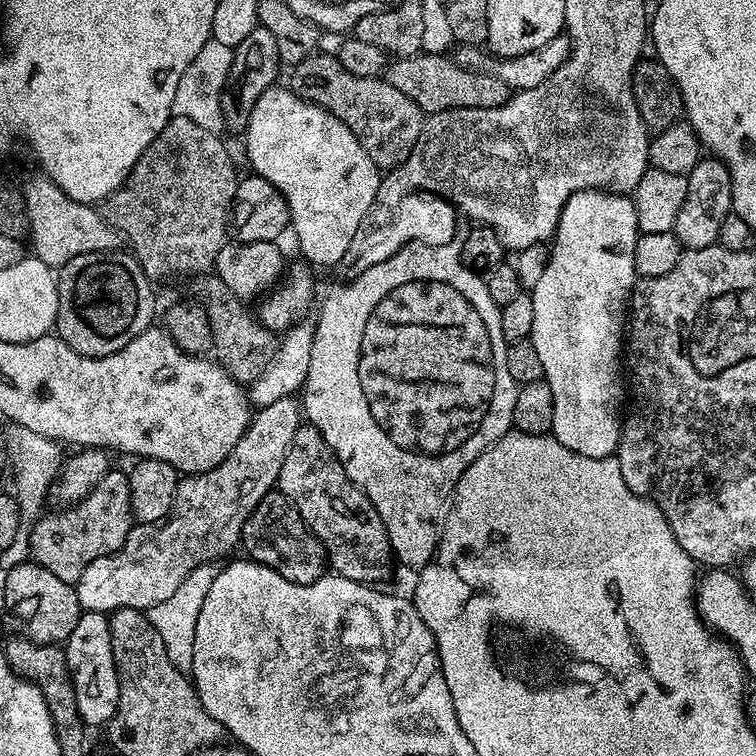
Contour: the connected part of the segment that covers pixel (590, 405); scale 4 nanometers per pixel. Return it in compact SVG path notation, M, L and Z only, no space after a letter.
M593 190L590 192L576 192L566 202L566 206L560 215L560 221L556 227L556 235L551 241L552 253L536 280L536 285L530 288L530 295L534 302L534 326L532 327L531 341L534 350L538 350L538 358L542 361L544 380L550 386L553 395L553 424L551 435L556 437L566 450L577 452L586 457L599 460L611 457L616 447L620 445L620 425L622 423L622 401L626 396L626 388L622 383L622 345L626 340L626 317L630 312L632 293L638 283L636 267L634 266L634 246L637 233L635 231L624 233L624 216L631 217L634 212L634 204L631 199L620 194L613 194L607 190Z

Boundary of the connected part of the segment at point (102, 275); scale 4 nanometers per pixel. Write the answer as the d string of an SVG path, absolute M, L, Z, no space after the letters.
M124 250L82 254L59 269L58 312L55 335L83 356L109 356L138 334L153 327L153 281L140 268L135 256Z

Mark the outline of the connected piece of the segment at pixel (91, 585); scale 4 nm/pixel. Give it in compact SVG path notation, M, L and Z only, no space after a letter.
M287 396L278 402L270 402L270 406L260 408L253 415L248 429L244 431L244 437L238 442L238 446L234 446L234 450L230 450L230 454L218 466L214 466L205 472L188 474L177 483L176 486L176 502L167 520L163 521L159 526L154 524L136 524L130 530L130 534L126 538L126 542L120 547L119 552L112 552L108 556L102 558L94 558L94 562L90 562L90 566L86 566L86 570L82 570L82 574L76 580L75 587L78 596L78 602L81 609L86 612L103 612L111 614L117 608L139 608L141 610L149 610L159 603L164 603L178 586L182 585L183 579L196 567L209 562L219 561L219 556L224 556L232 547L240 544L240 535L242 534L242 526L246 522L246 518L254 510L254 506L258 506L258 502L262 502L262 498L266 498L266 494L273 491L280 483L280 475L282 474L282 462L286 462L286 454L290 450L290 442L294 442L294 434L300 429L302 423L302 404L299 399Z

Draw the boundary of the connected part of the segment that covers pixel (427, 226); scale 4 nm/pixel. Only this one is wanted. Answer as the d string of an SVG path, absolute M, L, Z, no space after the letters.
M411 192L396 204L380 204L376 212L380 212L380 216L376 216L376 224L372 224L372 228L364 228L364 221L361 221L361 225L354 232L350 244L356 244L356 240L360 240L360 248L349 245L340 263L342 268L352 268L353 273L365 272L370 266L393 257L408 243L448 245L457 237L455 234L458 213L455 205L429 192Z

